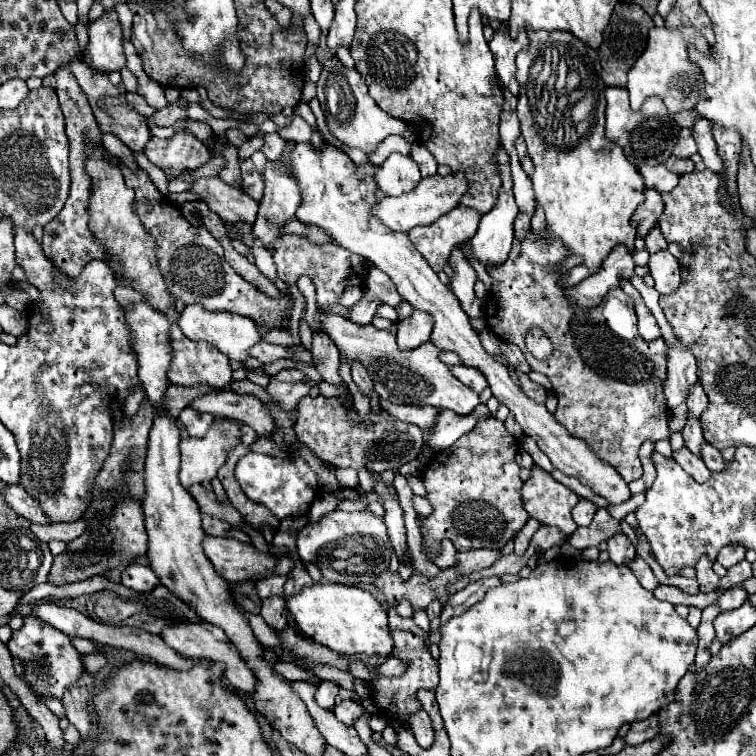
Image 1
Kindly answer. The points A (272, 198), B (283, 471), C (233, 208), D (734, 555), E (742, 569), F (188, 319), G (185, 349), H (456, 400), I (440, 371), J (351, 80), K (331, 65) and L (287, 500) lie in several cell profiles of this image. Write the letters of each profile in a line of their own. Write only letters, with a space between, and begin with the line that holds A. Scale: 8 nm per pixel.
A
B L
C
D
E
F
G
H I
J K

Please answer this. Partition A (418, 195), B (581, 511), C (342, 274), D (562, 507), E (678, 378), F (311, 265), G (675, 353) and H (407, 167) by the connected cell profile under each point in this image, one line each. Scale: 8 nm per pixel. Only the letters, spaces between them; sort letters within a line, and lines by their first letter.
A
B
C F
D
E G
H

